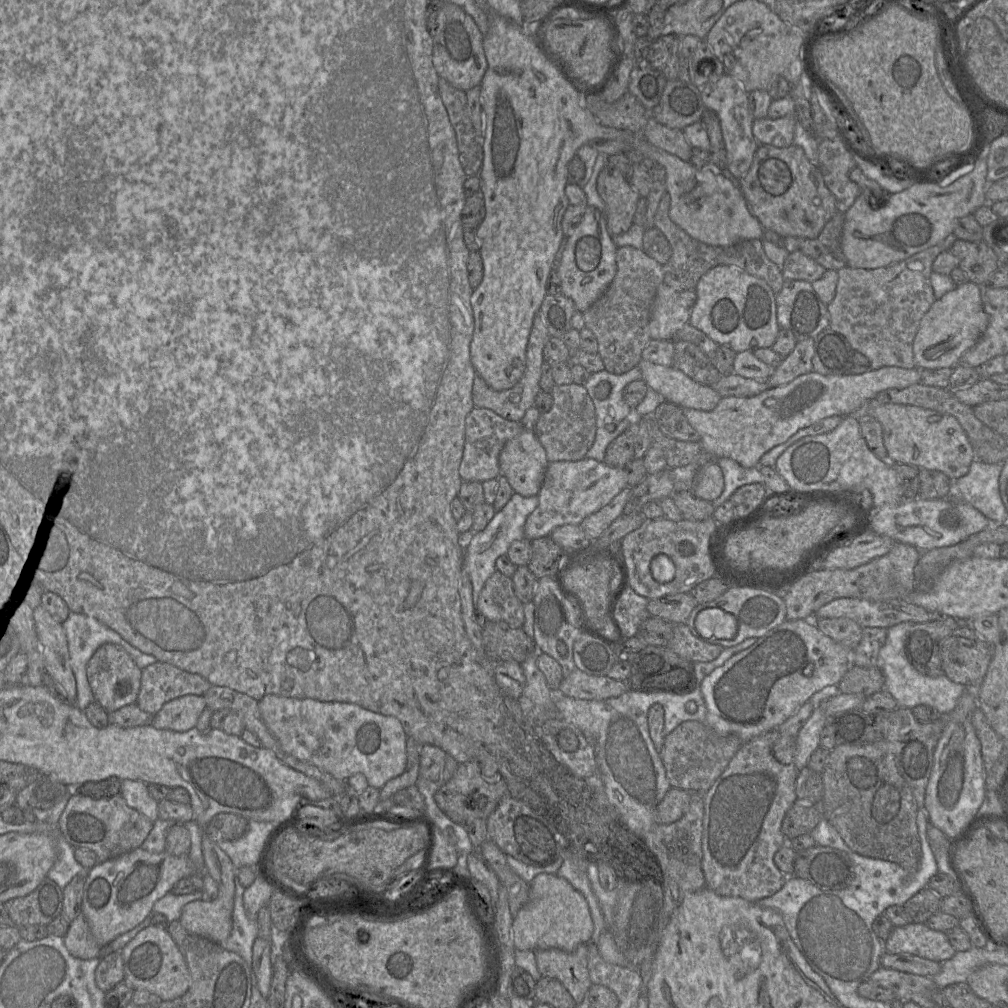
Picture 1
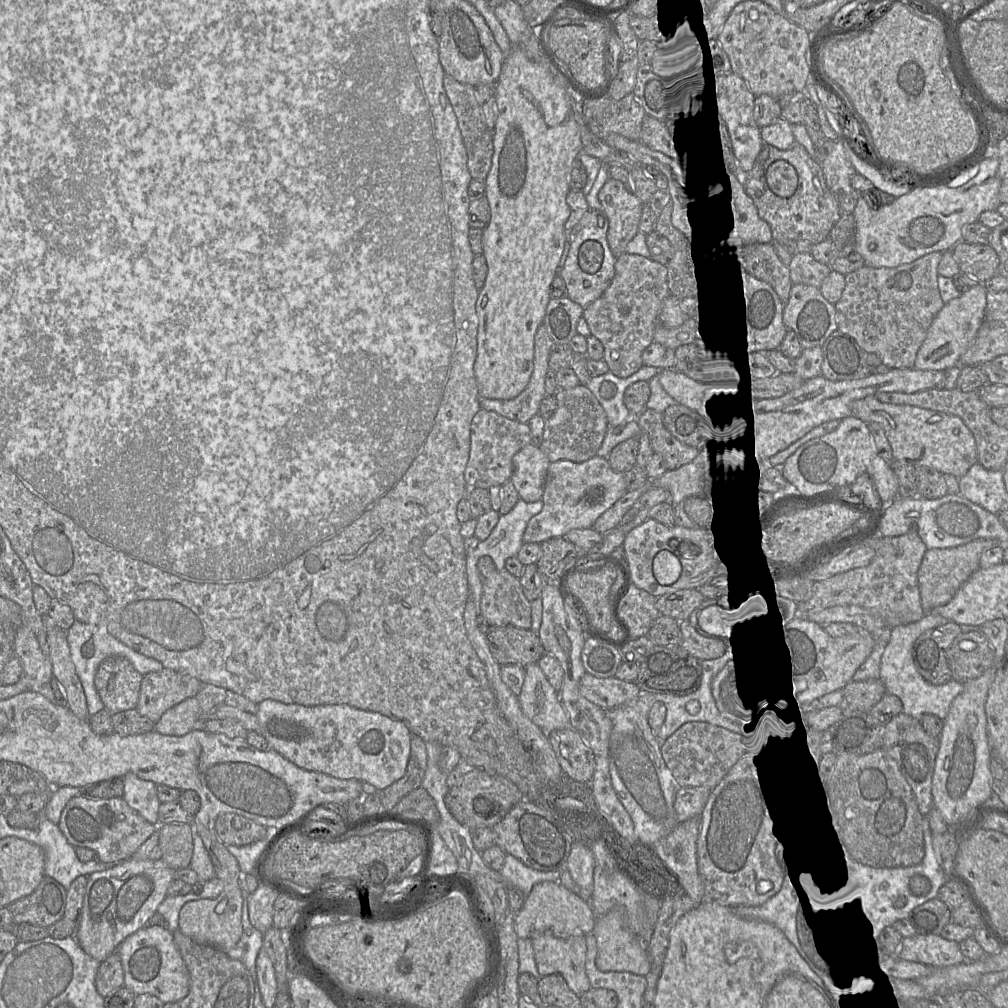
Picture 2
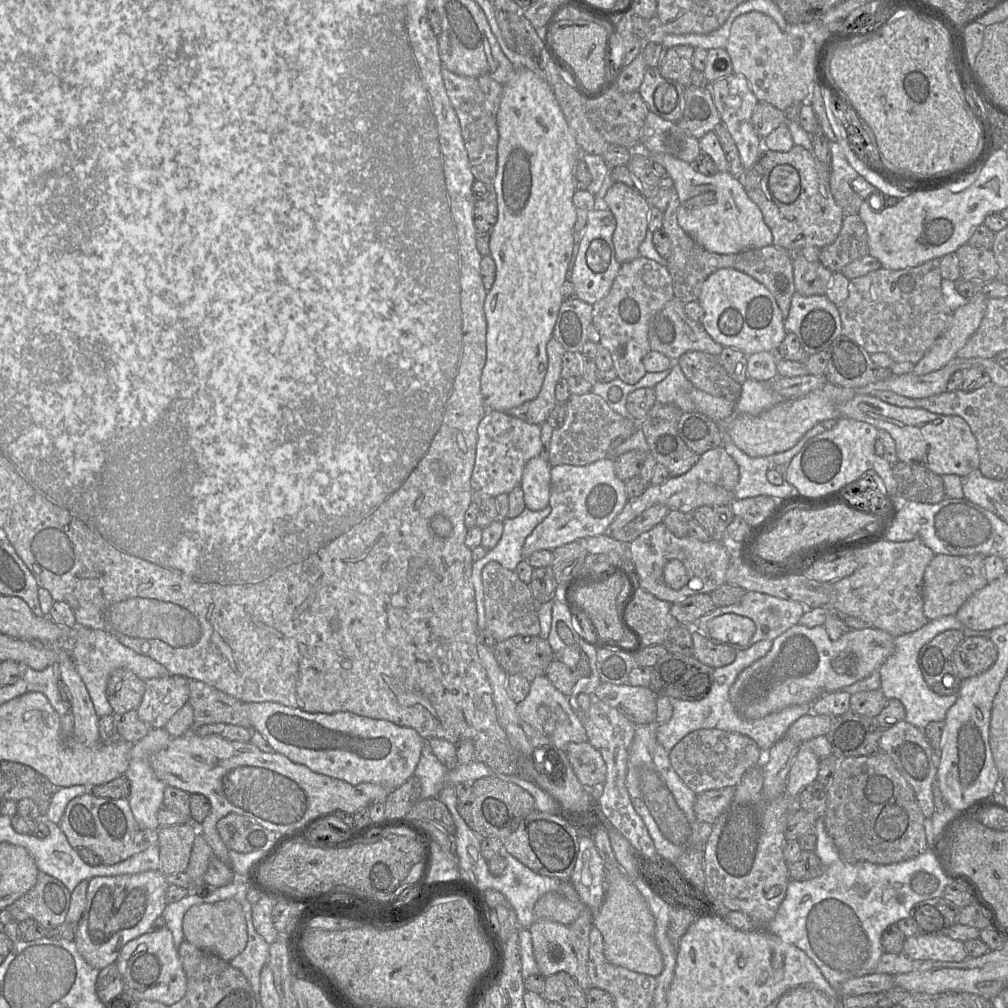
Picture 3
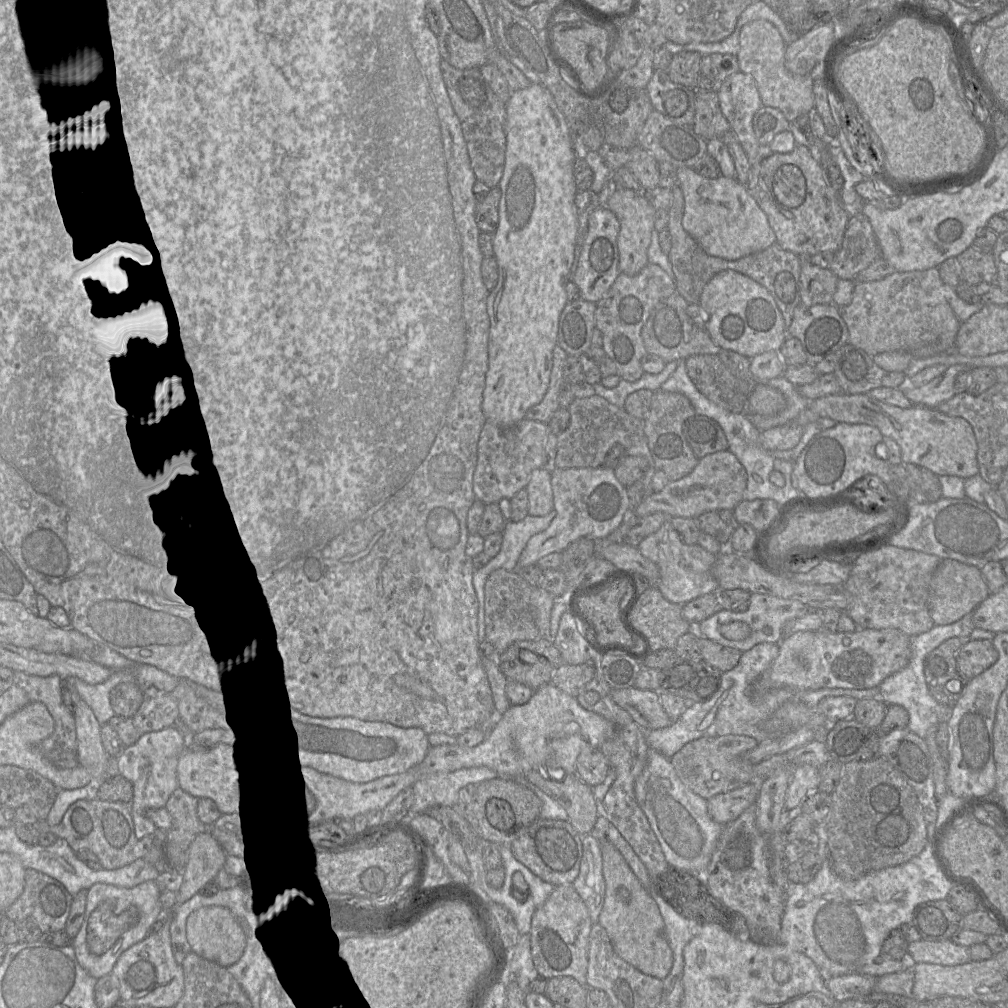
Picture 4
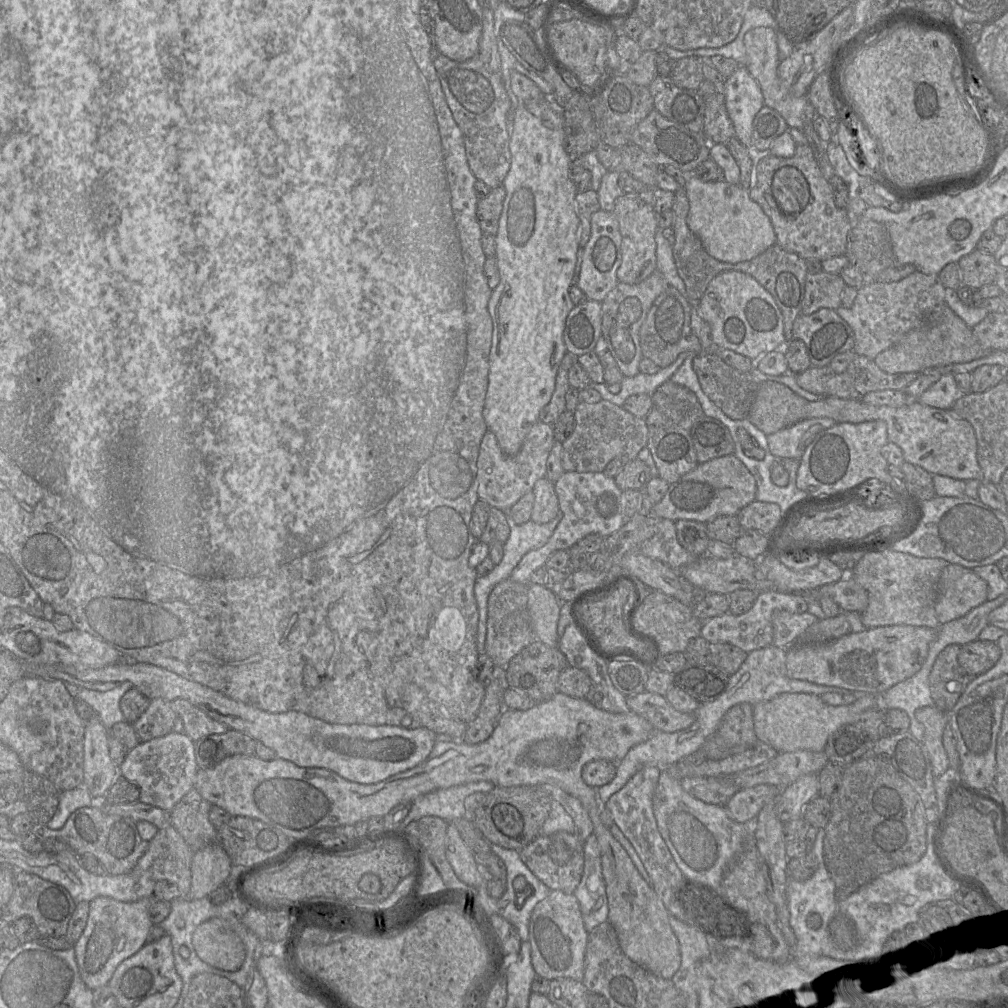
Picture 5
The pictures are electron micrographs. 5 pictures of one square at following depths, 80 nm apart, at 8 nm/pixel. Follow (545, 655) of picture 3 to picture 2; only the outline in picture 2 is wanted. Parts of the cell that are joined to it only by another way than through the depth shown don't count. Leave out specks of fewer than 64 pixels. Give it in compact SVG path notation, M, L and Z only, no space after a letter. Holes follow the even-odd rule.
M511 625L490 626L486 638L493 657L500 665L526 667L537 663L545 654L538 635L531 630Z

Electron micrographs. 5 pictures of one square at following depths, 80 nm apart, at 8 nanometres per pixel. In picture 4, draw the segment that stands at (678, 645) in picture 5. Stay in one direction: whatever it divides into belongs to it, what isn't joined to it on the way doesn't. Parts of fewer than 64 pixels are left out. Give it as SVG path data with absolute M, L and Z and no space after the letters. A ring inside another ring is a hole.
M656 586L640 594L629 619L647 636L652 651L674 650L678 638L693 628L682 616L682 605L668 601Z

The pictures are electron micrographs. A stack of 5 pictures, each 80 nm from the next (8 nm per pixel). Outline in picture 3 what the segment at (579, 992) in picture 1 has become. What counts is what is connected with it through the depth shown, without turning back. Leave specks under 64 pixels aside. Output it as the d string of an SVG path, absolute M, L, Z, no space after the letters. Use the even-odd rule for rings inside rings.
M585 908L571 924L566 925L549 920L537 920L532 923L529 931L534 958L541 975L547 977L562 971L573 976L582 990L587 991L593 988L587 970L589 934L593 927L593 918L594 915L590 909Z

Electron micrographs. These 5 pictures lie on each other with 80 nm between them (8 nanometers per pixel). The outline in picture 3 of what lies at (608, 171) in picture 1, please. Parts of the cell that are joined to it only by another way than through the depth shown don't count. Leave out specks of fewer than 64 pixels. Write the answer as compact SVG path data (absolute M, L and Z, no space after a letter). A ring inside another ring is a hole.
M614 182L604 196L616 220L612 236L616 258L626 263L640 256L639 246L648 231L649 199L622 182Z

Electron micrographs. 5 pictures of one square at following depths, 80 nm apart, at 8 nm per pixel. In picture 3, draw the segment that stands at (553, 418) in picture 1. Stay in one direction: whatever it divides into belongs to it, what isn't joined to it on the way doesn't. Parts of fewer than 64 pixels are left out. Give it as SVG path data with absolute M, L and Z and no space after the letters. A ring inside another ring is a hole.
M592 391L583 395L571 394L566 406L563 425L552 432L548 460L551 466L585 466L610 457L611 442L616 438L626 440L639 428L637 423L612 410L602 397Z

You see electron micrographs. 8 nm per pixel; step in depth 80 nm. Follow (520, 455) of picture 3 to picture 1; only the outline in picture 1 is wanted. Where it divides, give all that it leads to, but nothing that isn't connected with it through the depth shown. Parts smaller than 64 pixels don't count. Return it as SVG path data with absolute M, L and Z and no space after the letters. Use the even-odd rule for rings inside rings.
M474 407L465 420L463 456L459 465L459 475L463 481L483 483L498 479L501 475L499 455L505 444L524 430L520 422L507 420L490 409Z

